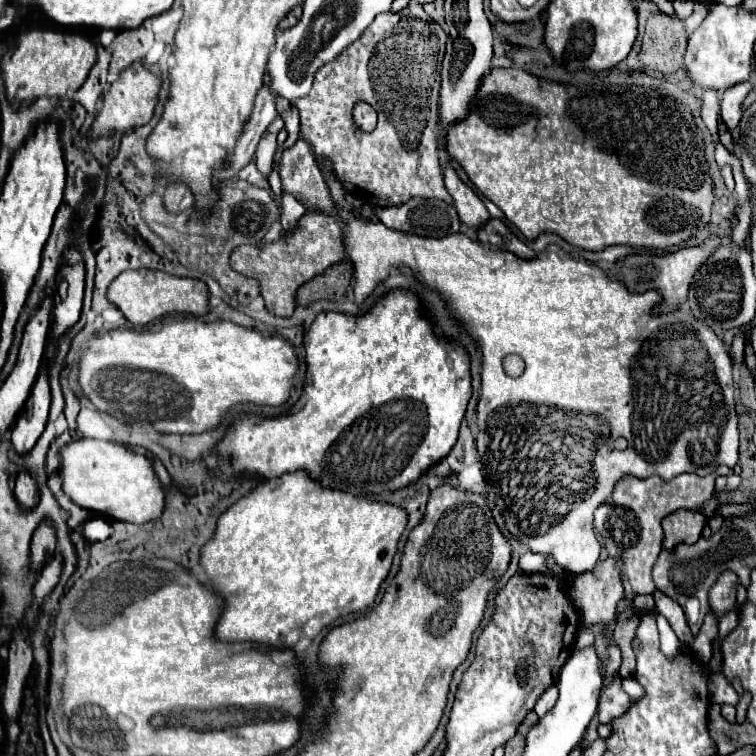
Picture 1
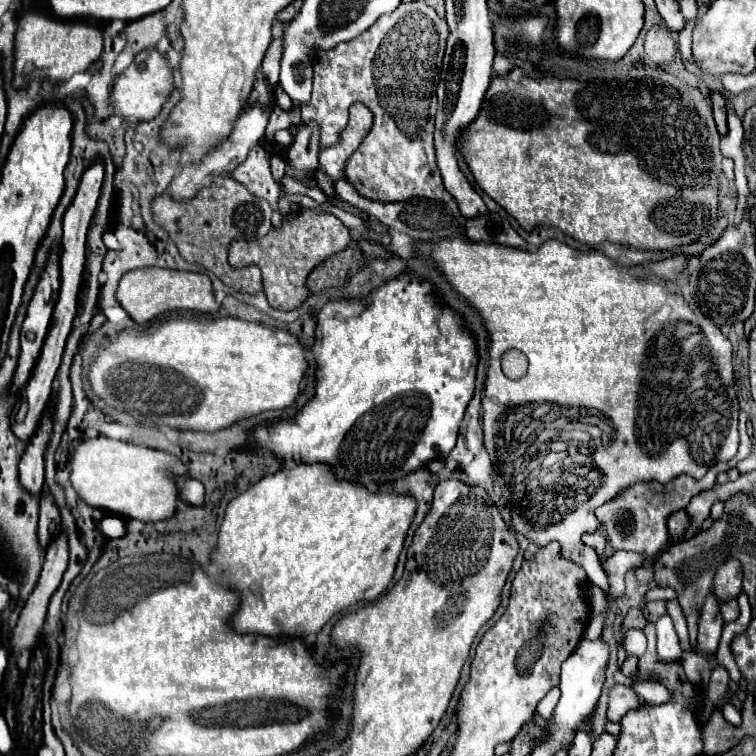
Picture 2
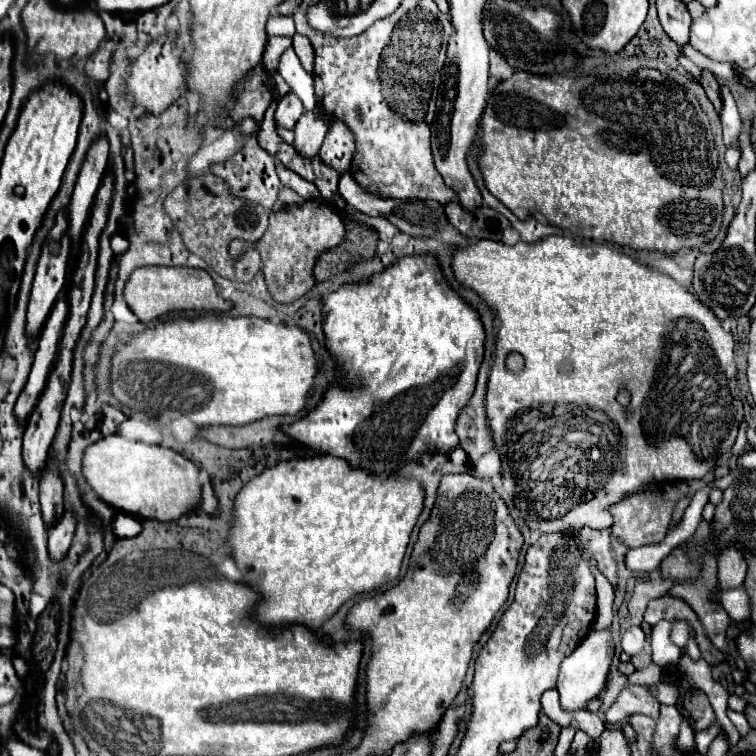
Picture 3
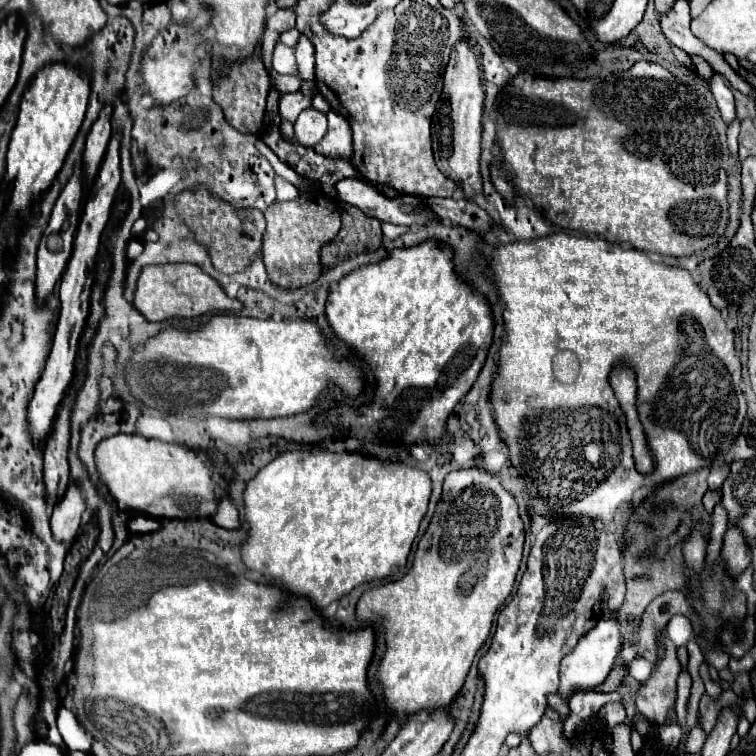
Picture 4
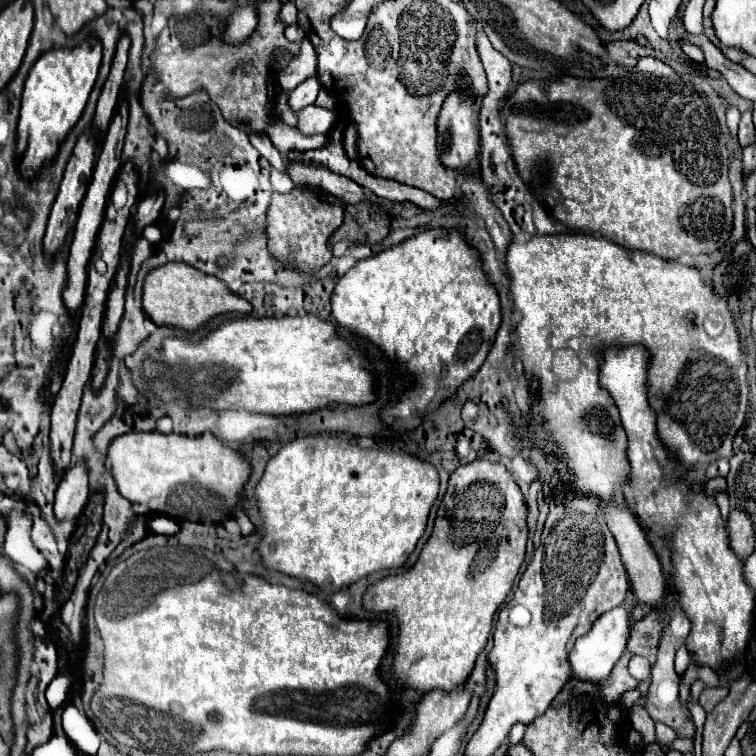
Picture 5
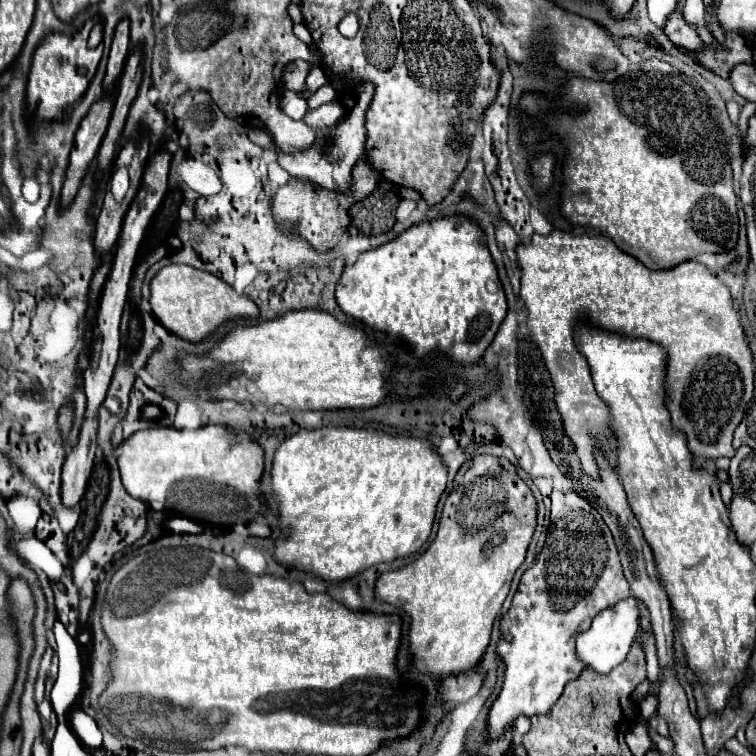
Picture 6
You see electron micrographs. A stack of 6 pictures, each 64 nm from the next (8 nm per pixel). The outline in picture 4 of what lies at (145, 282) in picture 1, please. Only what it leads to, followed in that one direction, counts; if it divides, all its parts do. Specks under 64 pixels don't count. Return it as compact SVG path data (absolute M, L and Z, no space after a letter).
M162 264L144 268L138 278L134 306L148 322L162 322L168 318L198 318L208 312L230 312L244 308L244 304L230 298L212 276L192 264Z

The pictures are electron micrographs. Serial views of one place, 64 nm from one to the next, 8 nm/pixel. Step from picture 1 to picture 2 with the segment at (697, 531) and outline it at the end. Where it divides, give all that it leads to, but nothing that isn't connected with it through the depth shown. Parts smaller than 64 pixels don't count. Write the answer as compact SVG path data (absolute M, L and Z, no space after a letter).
M684 510L674 512L674 514L670 516L670 520L668 520L668 528L670 528L670 538L672 538L674 542L680 542L682 532L688 528L688 516L686 516L686 512L684 512Z

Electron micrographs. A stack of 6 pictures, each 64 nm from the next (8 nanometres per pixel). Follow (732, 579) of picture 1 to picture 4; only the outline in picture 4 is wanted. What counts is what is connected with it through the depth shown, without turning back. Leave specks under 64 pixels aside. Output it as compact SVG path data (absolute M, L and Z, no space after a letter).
M738 526L726 530L724 546L722 546L722 558L726 560L726 564L734 576L740 576L744 572L744 568L750 564L752 554L750 554L750 548L746 544L744 532Z

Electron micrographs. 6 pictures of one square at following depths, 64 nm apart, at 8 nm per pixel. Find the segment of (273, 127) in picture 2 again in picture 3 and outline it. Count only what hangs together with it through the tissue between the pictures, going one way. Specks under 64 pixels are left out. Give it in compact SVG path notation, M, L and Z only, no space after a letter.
M284 94L280 100L278 100L278 110L276 110L276 122L278 126L284 126L284 128L294 128L294 124L298 122L298 118L302 116L304 112L304 106L300 102L300 98L296 94Z

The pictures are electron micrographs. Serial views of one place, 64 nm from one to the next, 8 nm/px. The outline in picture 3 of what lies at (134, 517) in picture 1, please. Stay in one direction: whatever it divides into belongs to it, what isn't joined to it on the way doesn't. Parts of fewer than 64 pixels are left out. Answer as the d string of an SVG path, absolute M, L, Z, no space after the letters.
M118 434L88 446L84 454L84 478L104 502L146 520L178 520L188 512L196 512L202 502L200 468L190 458L176 450L128 440Z

